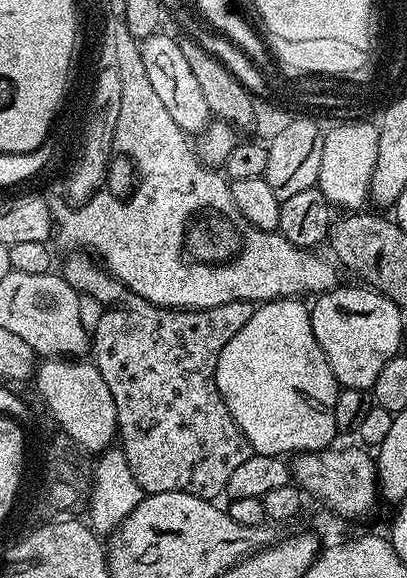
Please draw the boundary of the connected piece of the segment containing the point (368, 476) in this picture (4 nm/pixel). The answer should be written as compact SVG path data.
M329 447L319 453L298 453L291 458L290 473L295 484L305 494L317 497L326 508L340 517L364 517L378 502L378 486L376 484L376 462L373 454L367 448L336 449Z

